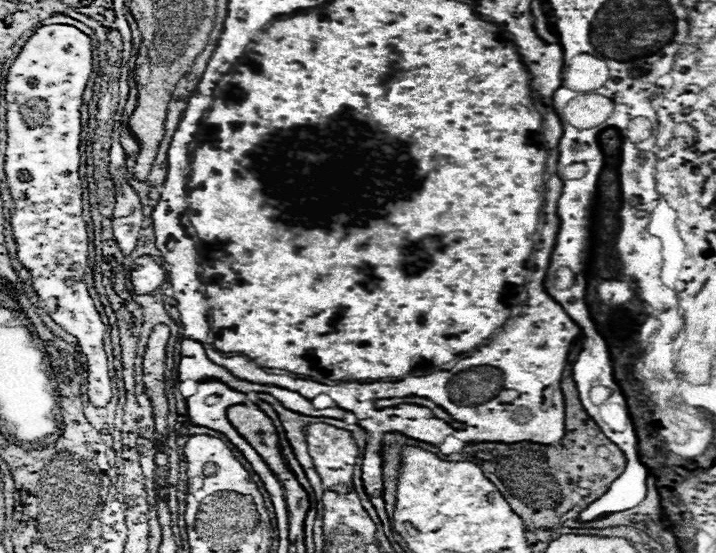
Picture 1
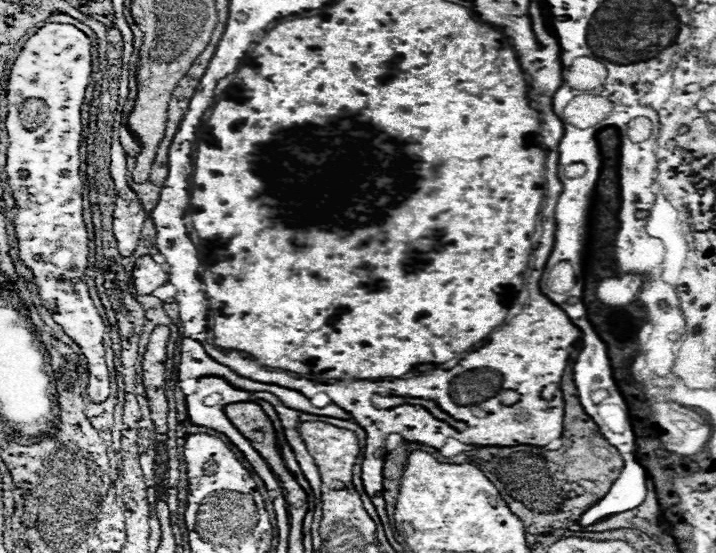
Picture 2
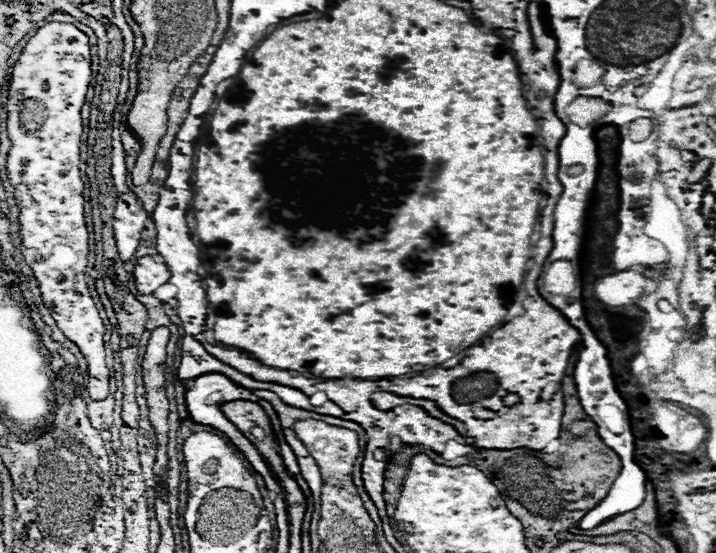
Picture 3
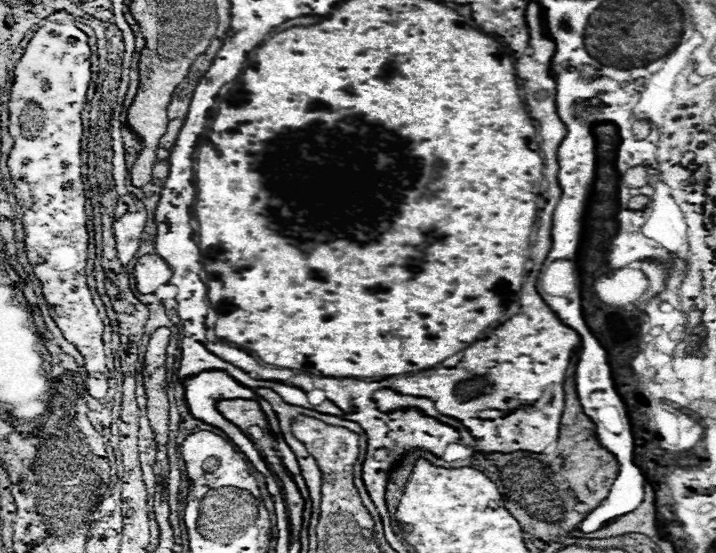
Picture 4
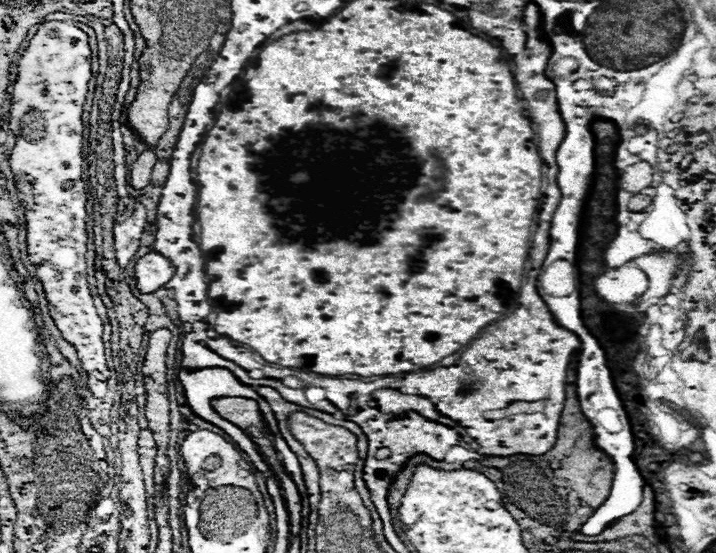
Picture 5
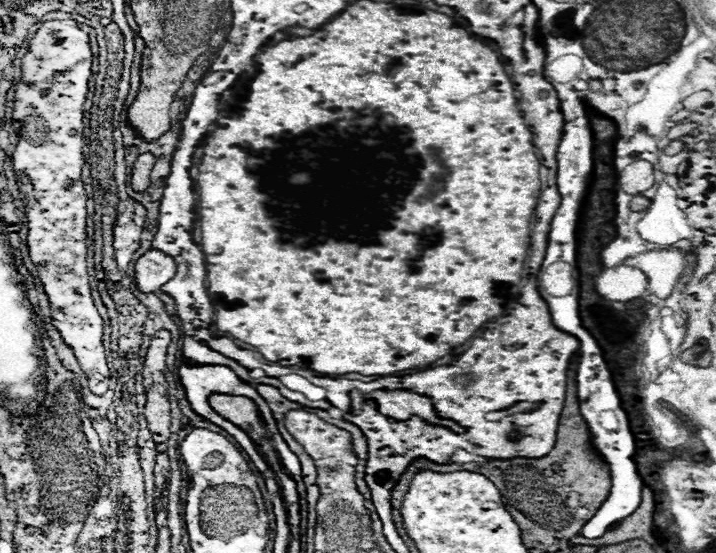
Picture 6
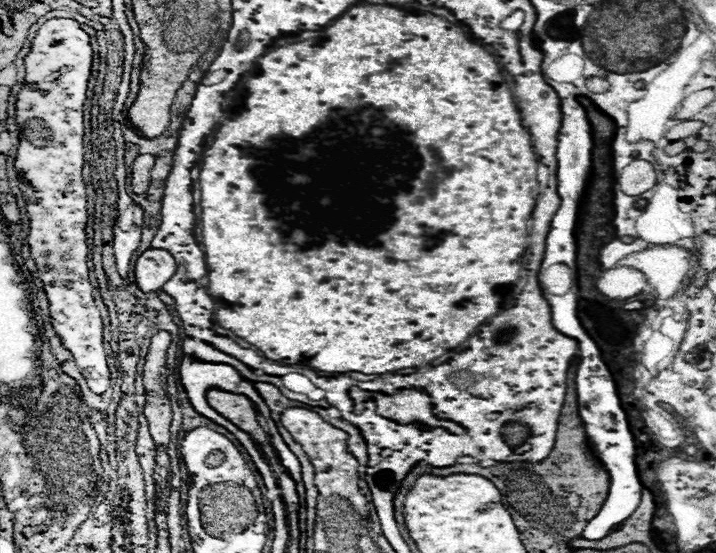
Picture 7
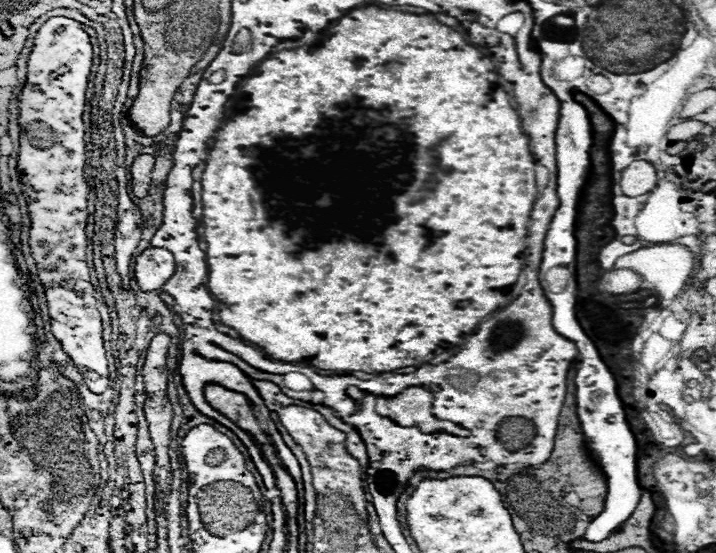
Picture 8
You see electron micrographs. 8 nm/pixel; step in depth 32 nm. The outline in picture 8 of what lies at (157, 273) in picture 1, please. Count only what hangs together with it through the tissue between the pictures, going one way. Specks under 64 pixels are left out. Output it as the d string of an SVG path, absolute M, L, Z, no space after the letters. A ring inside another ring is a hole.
M148 248L136 258L136 282L140 290L160 290L174 274L174 256L164 248Z

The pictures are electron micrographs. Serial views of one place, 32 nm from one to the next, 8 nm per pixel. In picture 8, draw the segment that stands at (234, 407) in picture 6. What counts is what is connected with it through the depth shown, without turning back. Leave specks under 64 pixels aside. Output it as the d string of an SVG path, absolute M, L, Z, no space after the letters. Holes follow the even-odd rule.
M208 384L204 394L206 394L206 400L212 408L216 408L220 414L230 418L240 428L248 428L246 422L252 422L250 428L260 428L254 418L252 408L250 408L250 400L244 394L228 392L226 388L220 388L218 384Z

